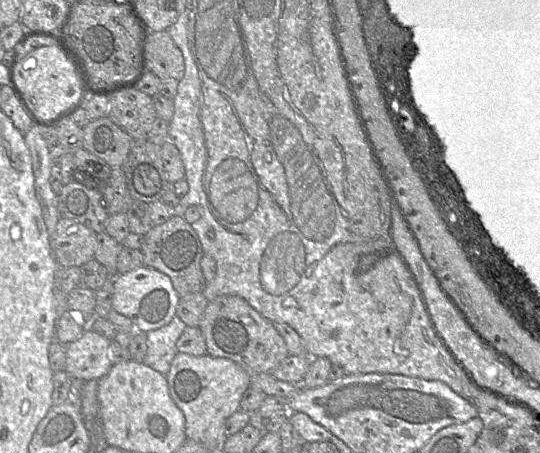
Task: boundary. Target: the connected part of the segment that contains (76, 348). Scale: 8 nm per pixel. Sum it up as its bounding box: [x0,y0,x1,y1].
[65,327,114,380]

